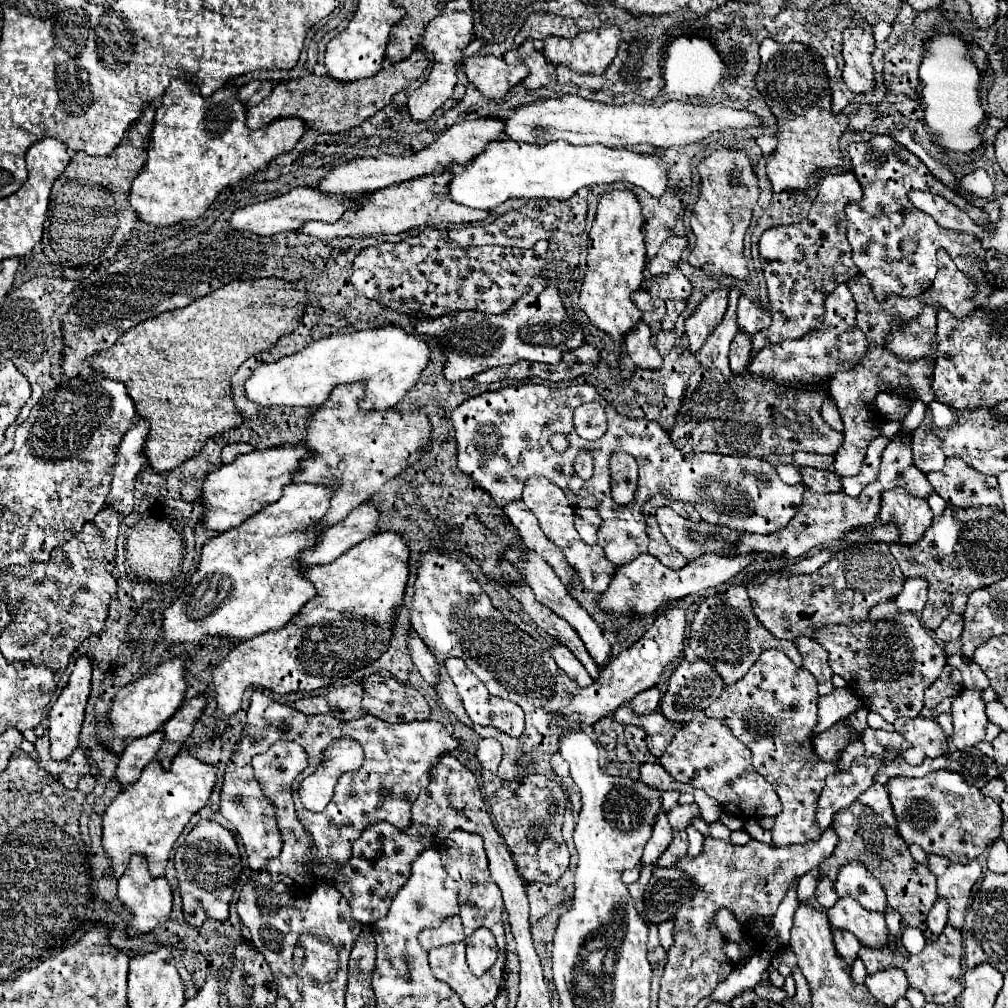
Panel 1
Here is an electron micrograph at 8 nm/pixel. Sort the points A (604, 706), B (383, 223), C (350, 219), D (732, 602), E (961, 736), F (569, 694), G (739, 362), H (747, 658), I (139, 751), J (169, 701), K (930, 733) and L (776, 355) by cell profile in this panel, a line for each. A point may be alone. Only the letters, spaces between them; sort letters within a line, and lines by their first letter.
A F
B C
D H
E
G
I
J
K
L

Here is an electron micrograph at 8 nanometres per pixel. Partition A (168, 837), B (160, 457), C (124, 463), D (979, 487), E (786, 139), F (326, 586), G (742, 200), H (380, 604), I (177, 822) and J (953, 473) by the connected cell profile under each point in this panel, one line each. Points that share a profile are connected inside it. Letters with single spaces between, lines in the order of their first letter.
A I
B
C
D J
E
F H
G

